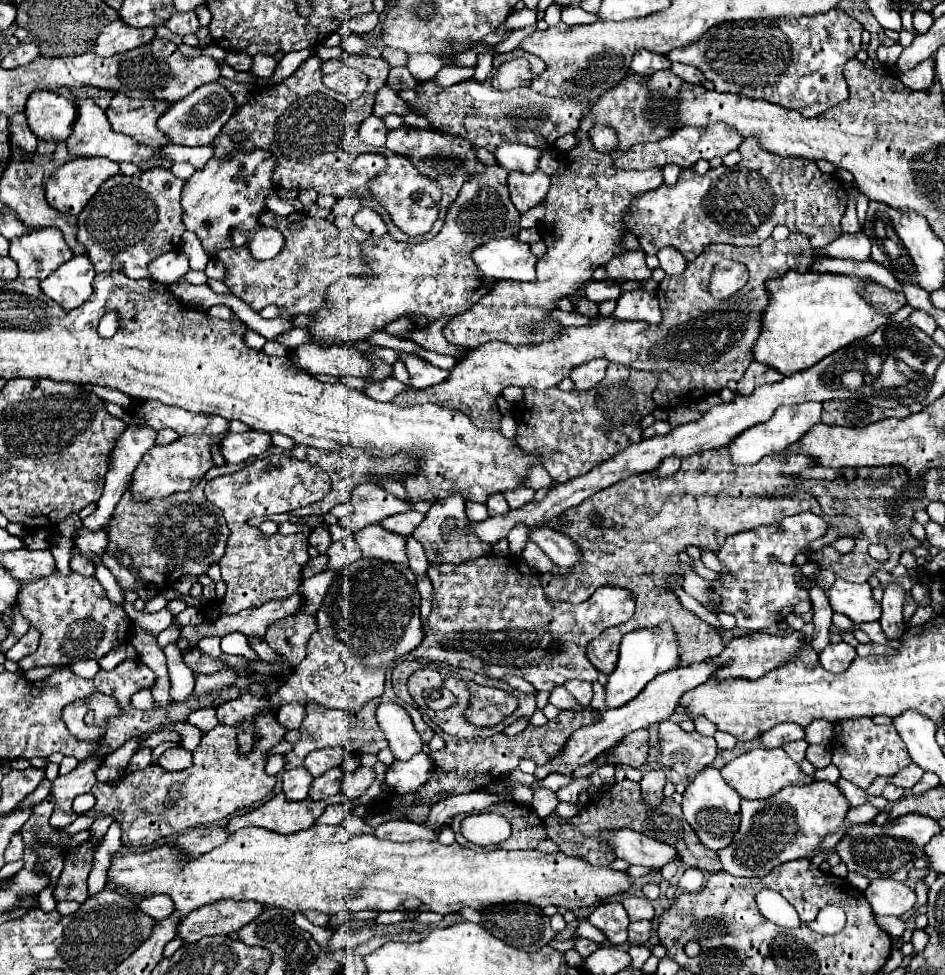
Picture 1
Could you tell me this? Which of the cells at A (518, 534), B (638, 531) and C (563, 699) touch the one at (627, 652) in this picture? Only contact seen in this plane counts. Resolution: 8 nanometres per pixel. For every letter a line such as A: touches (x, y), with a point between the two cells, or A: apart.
A: apart
B: touches (643, 629)
C: apart

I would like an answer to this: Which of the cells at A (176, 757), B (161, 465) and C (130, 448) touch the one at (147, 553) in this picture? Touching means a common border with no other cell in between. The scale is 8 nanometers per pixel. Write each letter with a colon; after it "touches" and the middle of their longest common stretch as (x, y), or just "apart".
A: apart
B: touches (168, 495)
C: touches (114, 508)

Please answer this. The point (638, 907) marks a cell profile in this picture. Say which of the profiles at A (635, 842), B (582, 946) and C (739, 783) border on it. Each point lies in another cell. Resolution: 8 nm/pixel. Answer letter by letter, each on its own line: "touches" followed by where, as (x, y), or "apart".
A: apart
B: apart
C: apart

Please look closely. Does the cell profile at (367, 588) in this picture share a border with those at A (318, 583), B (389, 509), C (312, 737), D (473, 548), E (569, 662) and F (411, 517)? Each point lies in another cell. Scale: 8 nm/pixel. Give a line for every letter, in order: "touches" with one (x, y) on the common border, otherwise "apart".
A: touches (326, 593)
B: apart
C: touches (345, 709)
D: apart
E: touches (419, 643)
F: apart

